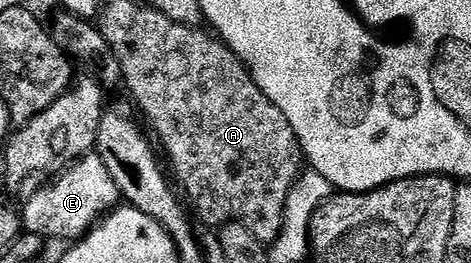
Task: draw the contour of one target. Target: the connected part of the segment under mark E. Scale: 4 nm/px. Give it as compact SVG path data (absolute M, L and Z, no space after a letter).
M86 155L74 162L53 182L40 186L21 211L22 226L28 233L37 234L45 239L80 240L93 226L110 211L122 204L121 189L111 179L111 171L96 155Z

